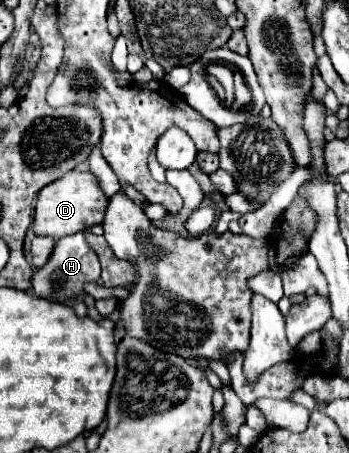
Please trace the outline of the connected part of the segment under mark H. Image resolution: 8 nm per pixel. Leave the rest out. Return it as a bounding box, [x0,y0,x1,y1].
[31,233,101,303]

